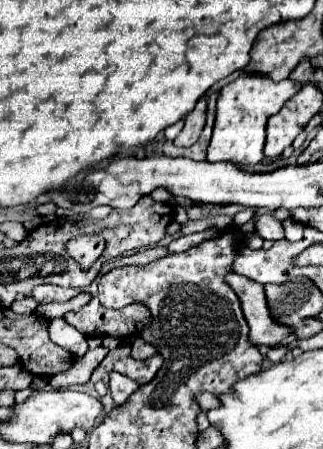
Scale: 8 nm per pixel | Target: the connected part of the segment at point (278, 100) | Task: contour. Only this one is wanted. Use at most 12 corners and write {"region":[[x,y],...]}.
{"region":[[241,74],[217,98],[209,162],[255,166],[301,88]]}

